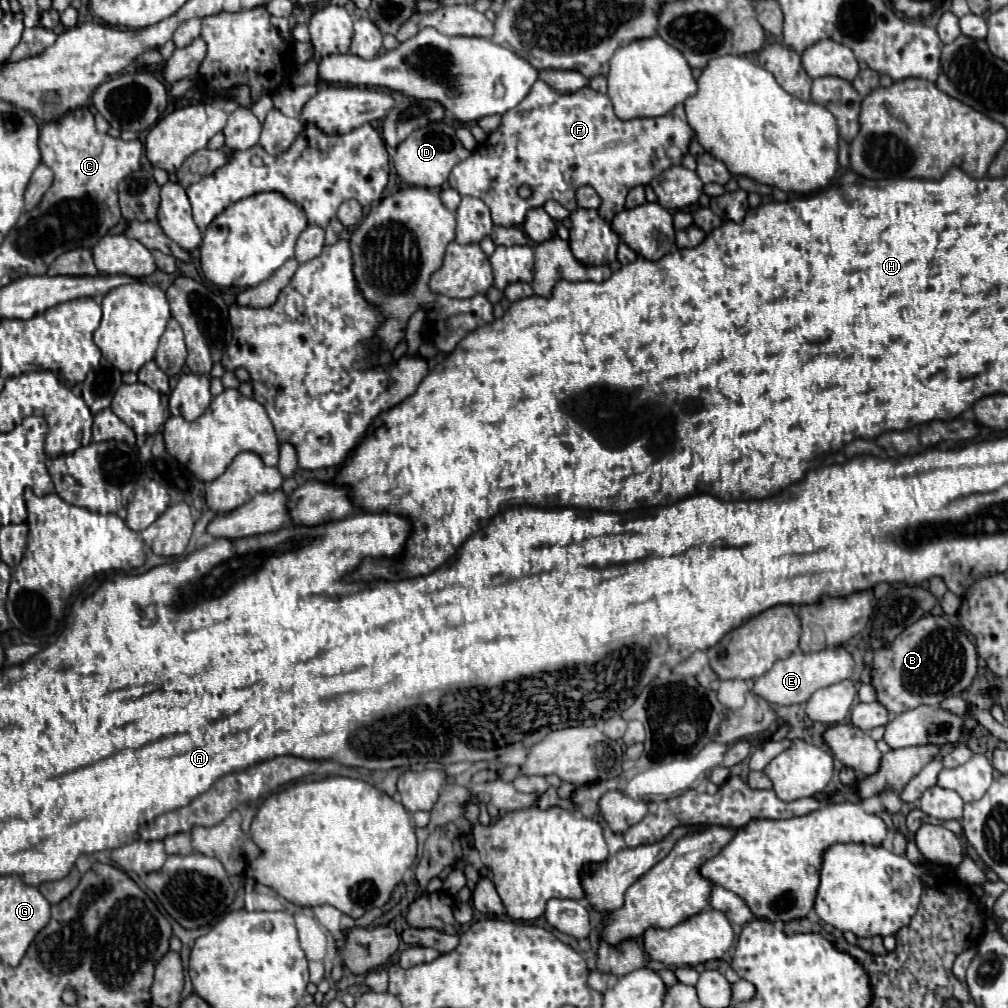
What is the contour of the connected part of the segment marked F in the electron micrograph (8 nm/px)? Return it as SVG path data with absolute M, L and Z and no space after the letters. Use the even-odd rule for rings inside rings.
M538 79L532 85L526 99L502 115L500 127L492 131L486 137L486 141L476 145L472 157L460 161L452 169L448 183L462 197L470 195L488 203L494 225L502 225L502 227L522 225L524 215L530 209L542 207L550 199L558 201L568 211L574 211L576 191L584 185L592 185L602 199L600 215L611 224L614 215L624 209L624 199L632 187L648 185L652 177L660 175L660 171L682 163L682 157L688 153L688 145L692 137L694 131L686 121L684 105L676 105L668 115L662 117L622 121L614 115L608 95L598 93L592 87L582 87L574 93L562 95ZM522 185L528 185L532 189L532 195L528 199L522 199L518 195L518 189Z

